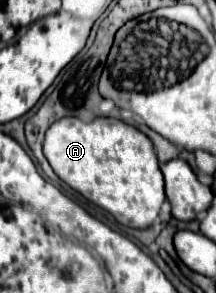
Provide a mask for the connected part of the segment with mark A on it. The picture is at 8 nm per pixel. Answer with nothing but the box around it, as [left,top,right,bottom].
[44,117,166,227]

